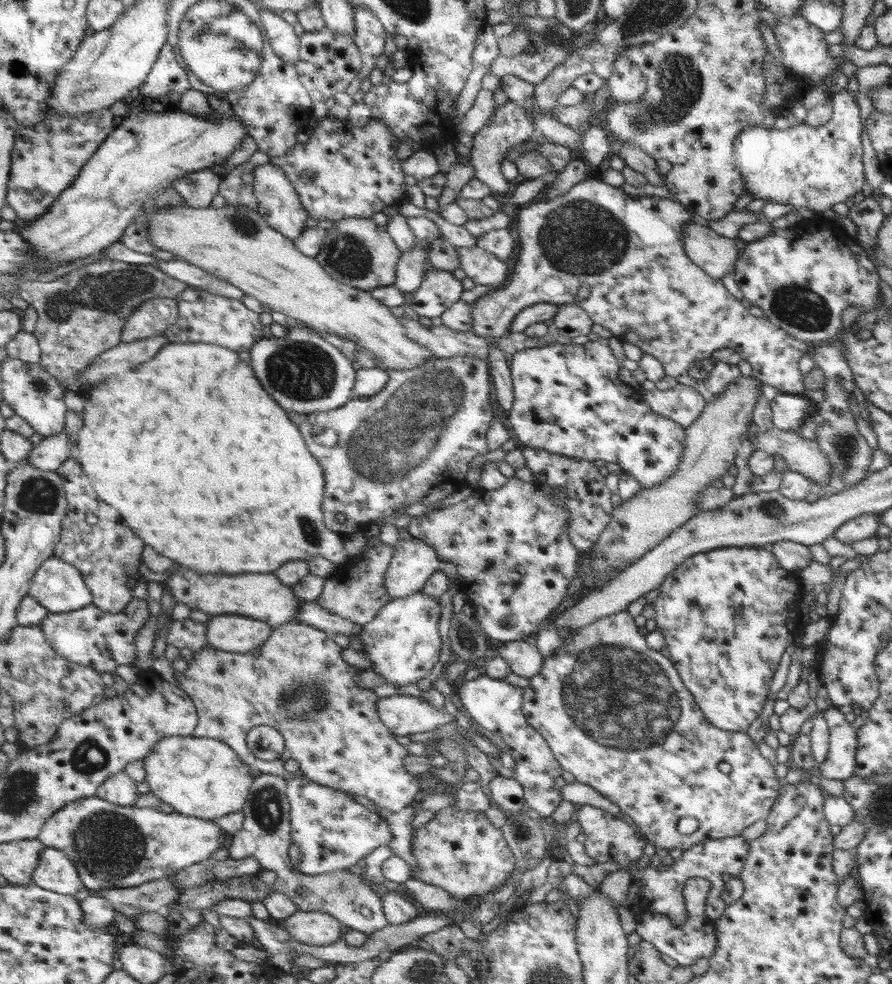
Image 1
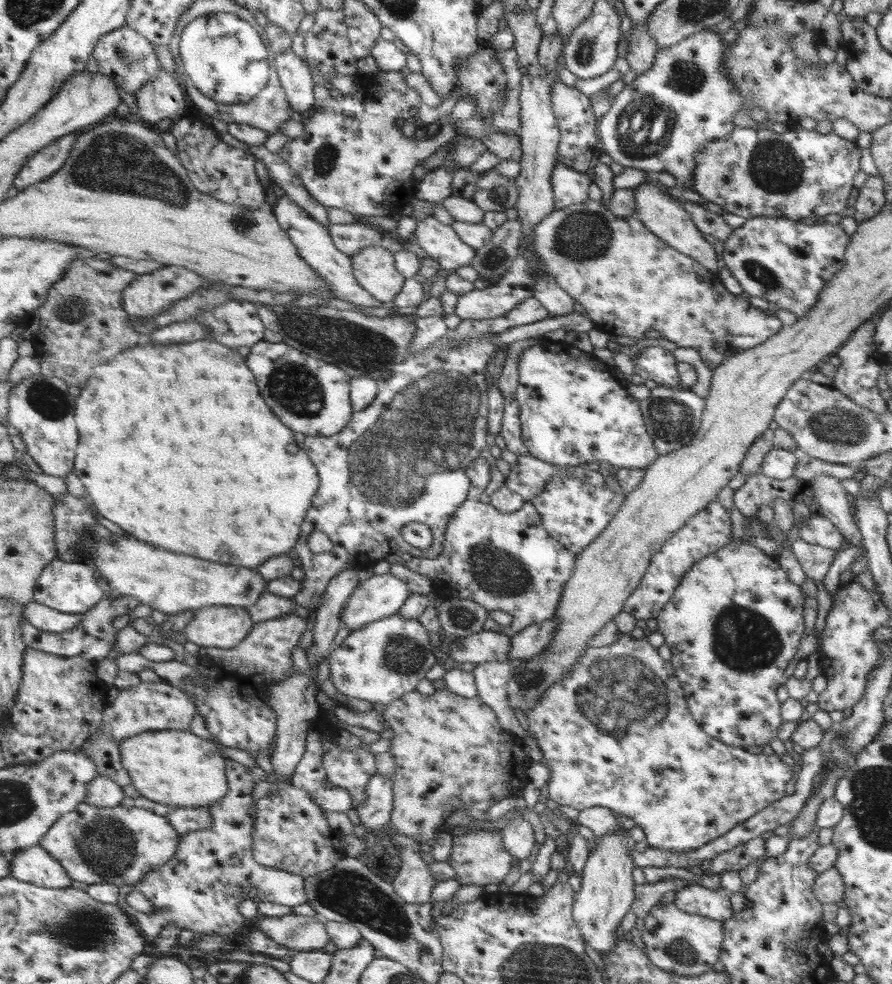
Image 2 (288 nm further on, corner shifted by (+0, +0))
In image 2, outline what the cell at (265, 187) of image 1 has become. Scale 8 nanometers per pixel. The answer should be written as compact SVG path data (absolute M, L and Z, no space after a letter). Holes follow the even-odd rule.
M287 194L279 196L279 198L273 196L271 202L273 202L275 214L277 214L279 224L283 226L283 230L291 236L291 240L295 242L295 246L299 246L299 252L303 254L303 258L315 270L319 270L319 274L323 274L323 278L327 278L327 282L331 282L331 286L335 286L335 294L341 300L347 300L347 302L353 302L353 304L359 304L359 306L381 306L381 302L375 300L375 296L369 294L359 284L359 280L355 278L351 256L345 254L343 250L339 250L339 246L335 244L335 240L331 236L331 230L325 224L321 224L319 220L315 220L315 216L309 210L305 210L299 202L295 202L293 198L289 198Z

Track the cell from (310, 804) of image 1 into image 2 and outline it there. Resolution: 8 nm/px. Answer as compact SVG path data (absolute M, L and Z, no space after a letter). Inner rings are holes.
M311 730L309 732L309 744L307 744L307 756L297 766L297 772L291 778L291 784L297 790L307 792L307 796L321 806L321 810L327 812L347 812L355 806L351 800L351 794L343 788L327 788L329 776L325 766L321 764L319 756L325 754L325 748L321 746L321 734Z

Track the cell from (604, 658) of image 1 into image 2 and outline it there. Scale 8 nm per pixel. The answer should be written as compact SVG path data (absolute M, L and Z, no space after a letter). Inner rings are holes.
M619 632L617 640L611 642L609 646L605 646L605 648L583 650L579 662L575 662L575 666L569 668L559 682L555 682L551 688L547 688L547 692L539 698L537 706L531 708L531 712L527 712L529 732L537 740L539 750L541 750L543 758L547 760L547 768L551 770L549 800L557 802L563 808L563 812L571 812L571 814L577 814L577 812L593 808L593 806L603 806L607 810L615 810L617 814L631 818L643 830L649 848L679 854L679 852L697 850L699 846L727 834L733 826L743 824L753 814L759 814L759 810L763 810L763 808L771 806L775 800L787 796L785 794L785 782L789 782L789 778L791 778L791 768L785 766L779 760L779 756L775 756L775 754L749 754L745 748L727 746L727 744L719 742L717 738L711 738L693 720L689 708L685 706L687 700L683 700L685 698L683 694L685 692L683 692L683 688L681 688L681 684L675 676L675 670L671 668L671 662L661 660L659 654L657 654L657 648L651 648L645 638L635 640L627 632Z

